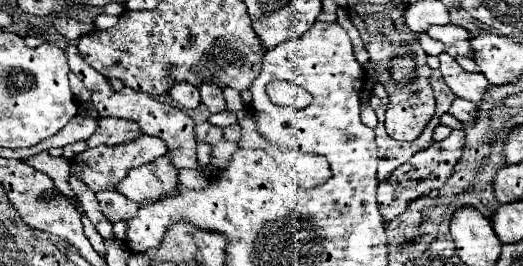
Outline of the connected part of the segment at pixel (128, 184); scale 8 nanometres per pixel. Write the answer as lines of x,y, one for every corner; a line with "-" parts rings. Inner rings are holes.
171,154
159,156
155,162
133,168
119,184
117,190
129,200
145,206
179,192
179,170
171,164

